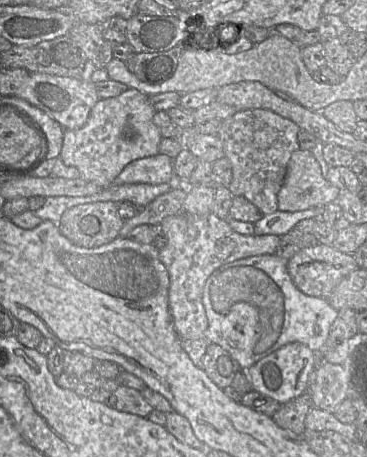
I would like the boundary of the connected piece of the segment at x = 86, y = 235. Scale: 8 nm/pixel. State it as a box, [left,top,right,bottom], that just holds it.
[59,201,124,248]

